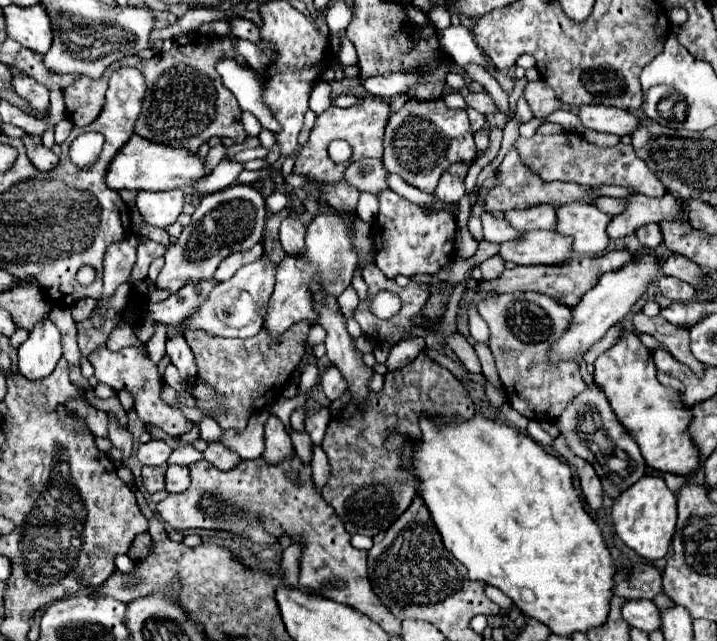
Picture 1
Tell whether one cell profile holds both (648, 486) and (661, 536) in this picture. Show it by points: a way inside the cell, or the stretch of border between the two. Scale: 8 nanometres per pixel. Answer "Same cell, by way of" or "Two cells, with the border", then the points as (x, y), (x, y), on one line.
Same cell, by way of (649, 511)

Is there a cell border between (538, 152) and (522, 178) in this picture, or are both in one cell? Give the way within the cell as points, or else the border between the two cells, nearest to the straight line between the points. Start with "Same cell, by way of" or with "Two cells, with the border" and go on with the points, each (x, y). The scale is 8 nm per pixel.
Two cells, with the border (517, 150), (520, 160), (523, 160), (523, 163), (544, 181)

